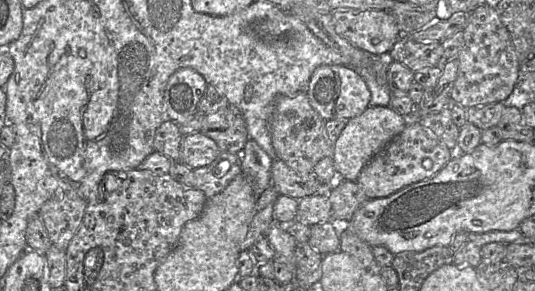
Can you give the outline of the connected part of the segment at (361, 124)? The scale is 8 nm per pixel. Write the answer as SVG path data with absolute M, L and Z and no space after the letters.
M369 106L365 111L349 119L333 146L332 159L334 167L340 179L356 181L360 172L369 160L383 150L396 136L398 136L408 124L408 117L398 114L389 106Z

